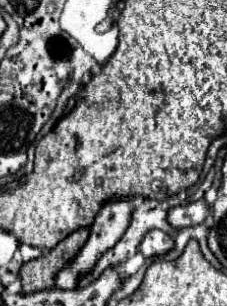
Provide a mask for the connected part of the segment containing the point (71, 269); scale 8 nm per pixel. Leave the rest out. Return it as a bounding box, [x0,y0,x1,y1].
[56,199,132,289]

